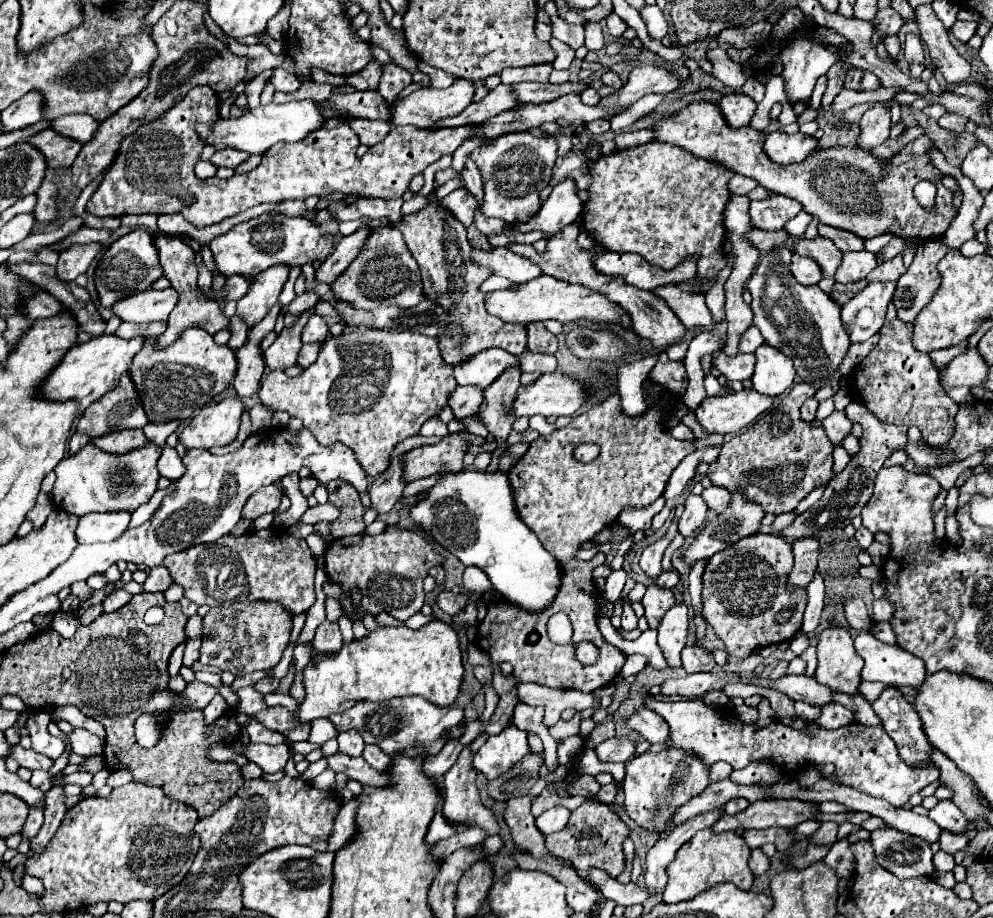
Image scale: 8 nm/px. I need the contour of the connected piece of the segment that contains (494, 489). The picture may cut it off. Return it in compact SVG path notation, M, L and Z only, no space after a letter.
M463 470L439 476L441 482L429 490L425 500L411 508L409 518L465 566L481 568L505 600L527 612L549 608L559 592L561 568L555 556L543 548L539 538L517 516L507 474Z

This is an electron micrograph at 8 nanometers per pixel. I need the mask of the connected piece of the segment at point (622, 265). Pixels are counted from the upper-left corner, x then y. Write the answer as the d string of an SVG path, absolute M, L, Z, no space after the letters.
M603 252L595 260L597 270L607 276L625 276L625 280L641 290L653 290L665 284L679 284L685 280L695 278L697 272L697 256L689 256L683 260L683 266L673 270L661 270L649 264L639 254L617 254L617 252Z

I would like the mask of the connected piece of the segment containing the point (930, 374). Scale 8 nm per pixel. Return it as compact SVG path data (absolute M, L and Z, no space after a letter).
M889 304L887 322L879 332L879 342L867 358L863 358L849 376L849 394L863 402L881 422L917 426L929 446L941 446L953 436L953 420L959 404L955 404L939 384L939 372L925 352L913 348L913 326L897 320L895 306Z

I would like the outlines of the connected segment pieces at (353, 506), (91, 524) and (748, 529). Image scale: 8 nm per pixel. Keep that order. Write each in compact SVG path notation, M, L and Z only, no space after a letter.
M333 480L327 484L329 490L329 498L331 502L341 508L341 516L331 522L331 532L335 538L343 538L343 536L353 536L353 534L363 534L365 532L365 522L363 522L363 514L365 508L357 496L357 490L351 488L351 484Z
M105 512L81 516L77 526L77 540L81 544L109 542L121 536L131 520L131 512Z
M731 492L731 504L725 512L717 514L715 518L707 520L703 530L695 536L695 540L689 544L689 548L683 552L683 562L691 568L695 566L695 562L699 560L709 560L713 554L729 548L729 544L735 544L737 540L745 538L745 536L751 536L751 534L757 534L759 528L761 528L761 520L763 520L765 512L759 504L751 502L743 492Z

